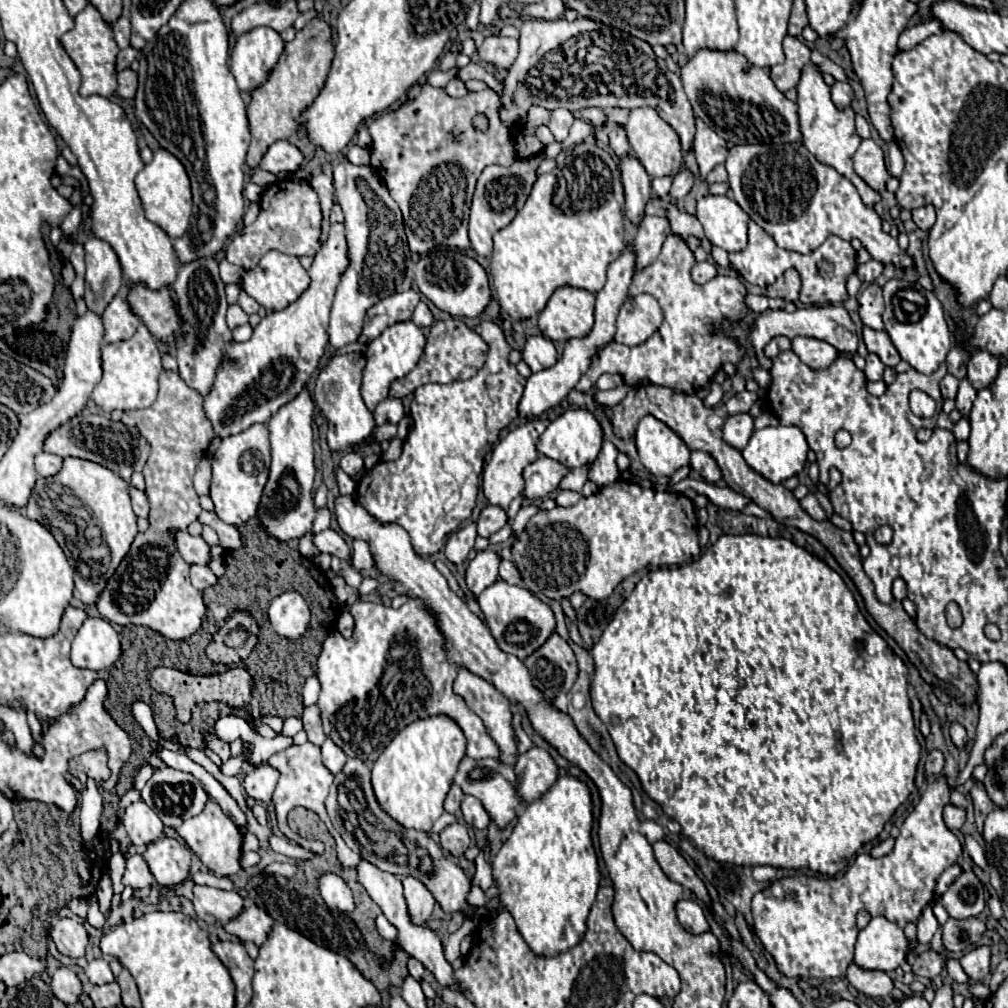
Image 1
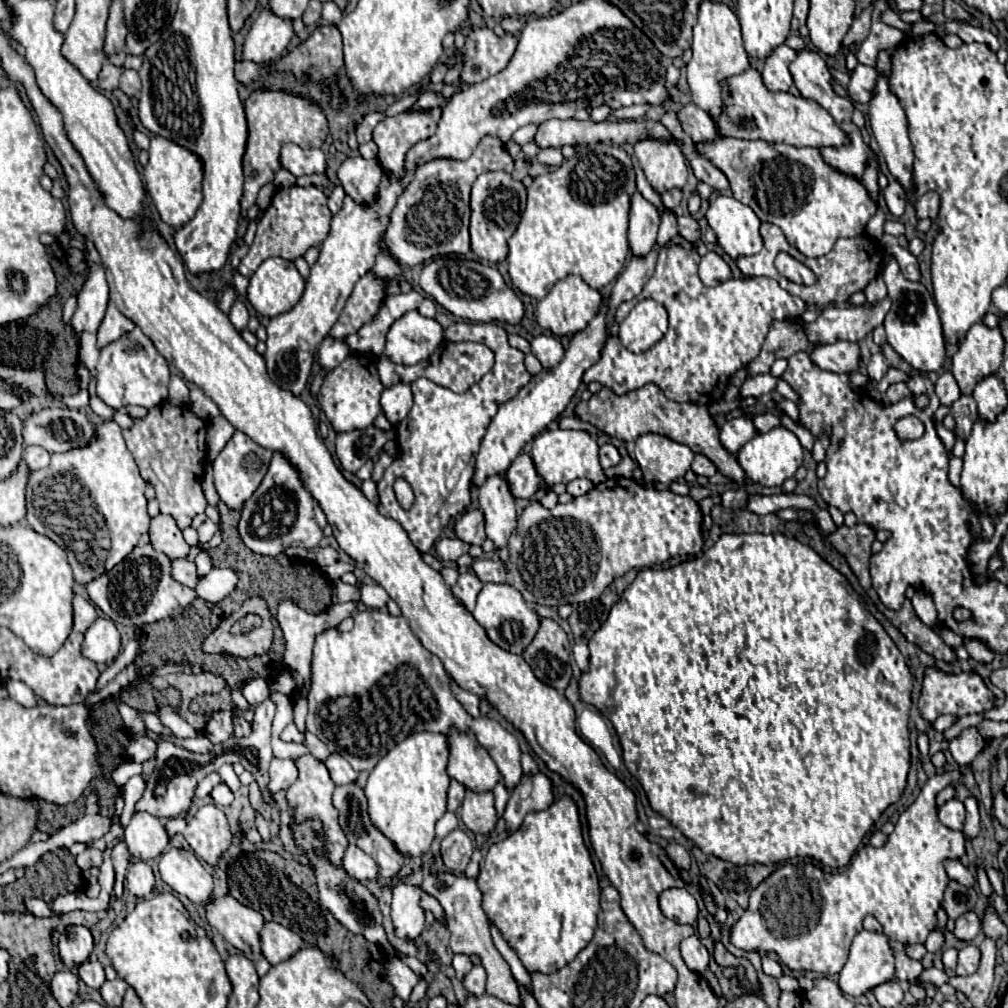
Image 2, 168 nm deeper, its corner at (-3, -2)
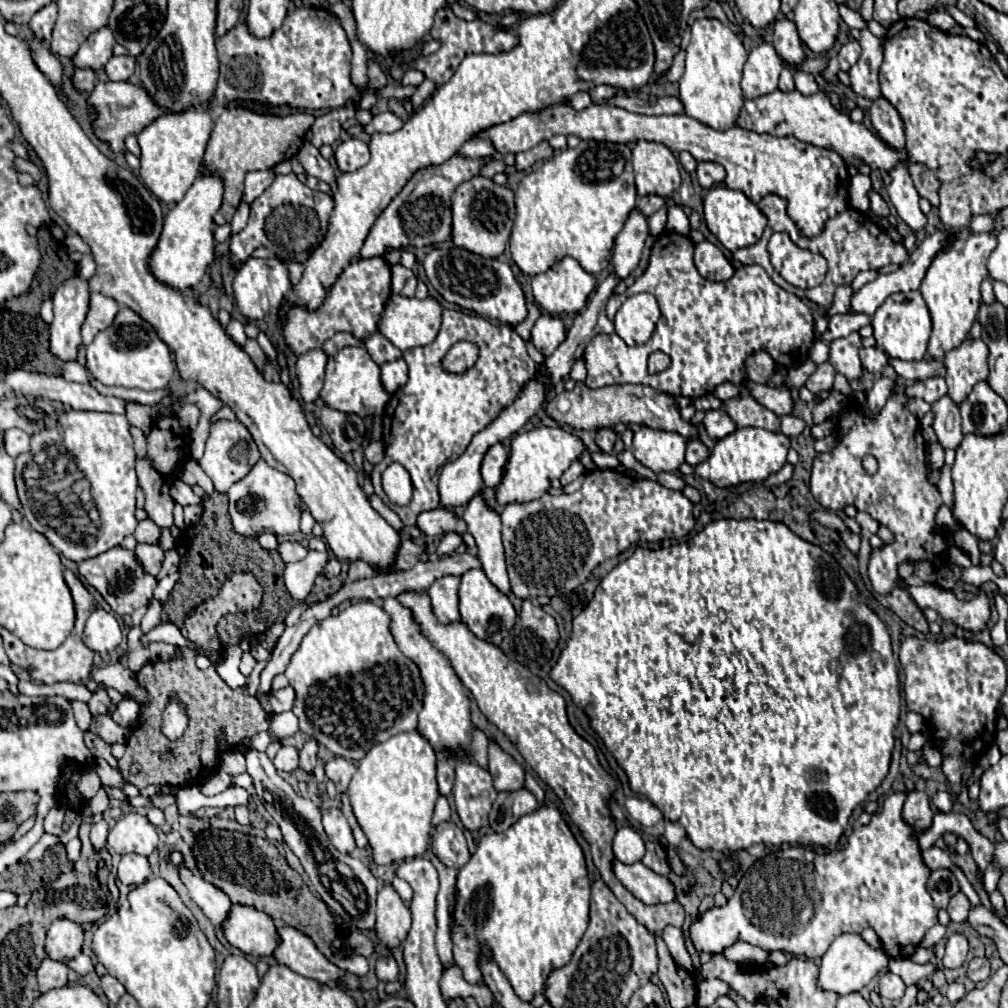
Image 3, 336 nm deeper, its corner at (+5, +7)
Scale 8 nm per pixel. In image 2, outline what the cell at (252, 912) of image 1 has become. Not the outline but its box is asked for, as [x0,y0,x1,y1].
[261,921,307,965]

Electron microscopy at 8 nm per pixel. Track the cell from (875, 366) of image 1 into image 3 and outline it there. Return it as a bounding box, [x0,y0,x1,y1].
[859,348,887,374]

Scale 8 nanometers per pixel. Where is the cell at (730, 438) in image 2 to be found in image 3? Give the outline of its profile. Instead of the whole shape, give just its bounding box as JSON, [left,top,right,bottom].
[705,410,737,440]

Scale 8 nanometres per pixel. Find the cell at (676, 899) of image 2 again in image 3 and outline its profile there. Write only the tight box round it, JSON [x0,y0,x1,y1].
[613,860,675,904]

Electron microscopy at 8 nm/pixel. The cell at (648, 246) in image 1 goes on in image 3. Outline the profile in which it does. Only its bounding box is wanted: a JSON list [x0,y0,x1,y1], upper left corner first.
[543,272,621,386]

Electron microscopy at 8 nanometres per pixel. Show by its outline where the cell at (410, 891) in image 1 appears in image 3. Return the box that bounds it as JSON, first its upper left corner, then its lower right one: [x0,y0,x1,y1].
[375,884,411,948]

